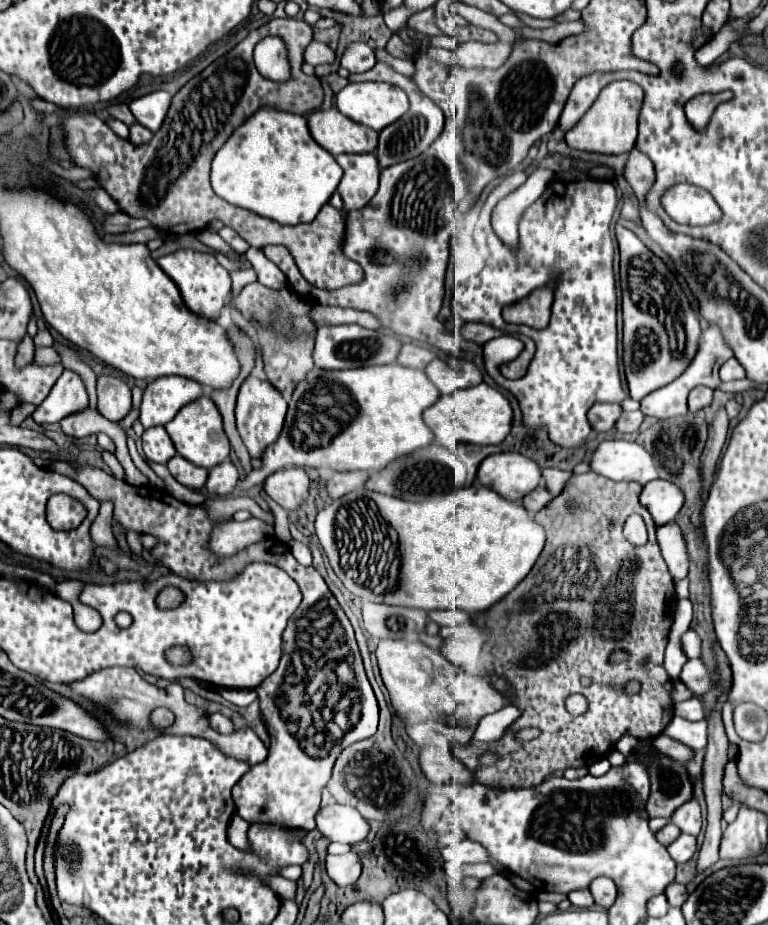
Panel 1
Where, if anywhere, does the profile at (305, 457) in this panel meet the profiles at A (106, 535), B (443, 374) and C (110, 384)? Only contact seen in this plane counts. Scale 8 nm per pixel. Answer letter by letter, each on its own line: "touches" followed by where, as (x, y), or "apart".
A: apart
B: touches (431, 381)
C: apart

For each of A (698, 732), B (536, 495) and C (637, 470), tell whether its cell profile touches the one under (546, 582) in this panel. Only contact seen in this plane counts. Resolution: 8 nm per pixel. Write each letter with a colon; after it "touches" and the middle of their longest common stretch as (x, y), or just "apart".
A: touches (667, 724)
B: touches (543, 506)
C: touches (616, 480)

